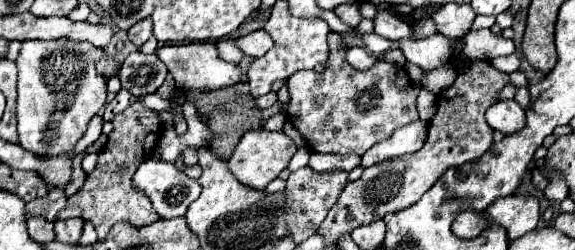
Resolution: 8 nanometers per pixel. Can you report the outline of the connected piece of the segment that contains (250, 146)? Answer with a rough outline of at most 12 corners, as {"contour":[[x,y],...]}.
{"contour":[[247,131],[229,159],[243,185],[265,189],[287,169],[283,131]]}

